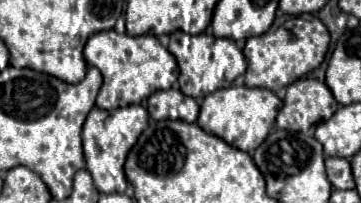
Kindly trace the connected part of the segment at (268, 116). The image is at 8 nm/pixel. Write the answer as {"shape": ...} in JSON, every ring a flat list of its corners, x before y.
{"shape":[[229,86,229,88,221,88,221,90,205,96,197,124,205,132,225,140,227,144,231,144,243,152,253,152,267,138,281,106,283,106,283,102,271,90,249,88,249,86]]}

